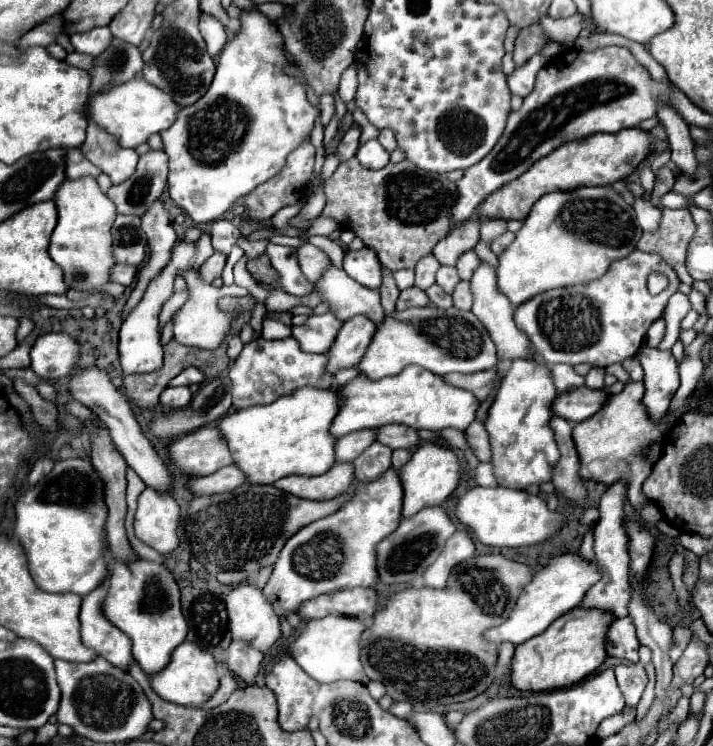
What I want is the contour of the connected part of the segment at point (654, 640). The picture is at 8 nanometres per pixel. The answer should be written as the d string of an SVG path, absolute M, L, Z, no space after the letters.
M636 591L630 601L630 617L634 619L640 643L652 649L652 663L656 669L655 699L666 701L669 705L669 710L661 717L659 723L671 713L682 695L680 690L668 693L668 685L672 677L672 663L668 657L668 649L672 641L672 627L668 623L658 621L652 609L646 607L646 603Z

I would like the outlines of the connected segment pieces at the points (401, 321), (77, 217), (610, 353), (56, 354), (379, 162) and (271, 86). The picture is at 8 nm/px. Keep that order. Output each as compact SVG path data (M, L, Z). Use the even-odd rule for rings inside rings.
M434 305L408 307L386 315L372 335L372 341L358 363L358 371L370 381L378 381L388 375L398 375L406 365L420 365L436 375L448 373L478 373L496 367L496 349L486 333L484 325L472 311L460 311L456 307L438 309Z
M94 177L66 179L54 193L58 209L58 225L50 241L50 257L62 267L66 285L92 291L110 281L114 257L110 257L112 223L116 219L116 205L100 191Z
M636 249L628 257L614 261L602 277L586 285L552 289L550 293L542 293L534 297L534 301L520 305L514 313L514 321L528 333L534 357L548 367L554 363L590 363L594 367L608 367L636 355L648 327L662 317L662 311L670 295L678 291L678 285L680 281L670 265L662 265L660 257ZM650 273L668 277L668 287L660 295L650 295L646 287Z
M60 331L60 333L44 333L36 339L32 351L32 369L36 375L44 379L60 379L74 371L80 359L80 343Z
M370 139L364 145L360 145L356 159L368 169L382 169L390 161L390 155L382 149L378 139Z
M258 7L240 11L240 31L220 53L210 89L194 105L184 107L174 125L162 133L164 151L170 157L168 193L196 225L220 219L240 197L274 177L286 165L288 153L310 137L320 115L320 109L308 101L306 87L284 71L290 61L284 57L284 37L276 23L260 13Z

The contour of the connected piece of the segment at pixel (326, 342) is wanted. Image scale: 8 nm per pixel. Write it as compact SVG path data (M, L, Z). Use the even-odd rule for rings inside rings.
M310 315L308 321L300 327L292 327L292 337L300 343L300 349L306 353L326 353L334 343L334 337L342 323L332 315Z

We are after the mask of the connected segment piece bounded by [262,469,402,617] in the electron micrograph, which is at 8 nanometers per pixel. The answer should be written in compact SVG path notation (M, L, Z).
M388 469L382 477L370 483L354 483L348 491L350 499L346 501L346 507L338 509L336 513L318 519L306 527L302 527L280 551L280 557L274 565L274 571L264 587L264 597L272 603L276 615L284 617L286 613L298 613L300 605L304 601L310 601L322 593L334 593L340 589L354 589L354 587L372 587L378 581L378 573L374 569L374 549L378 541L388 537L400 521L402 513L402 483L398 481L398 475L394 469Z

